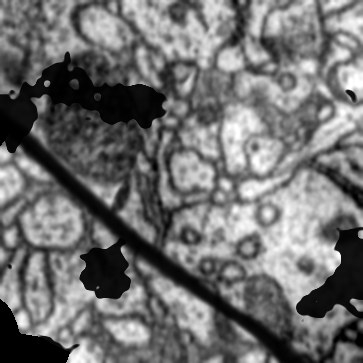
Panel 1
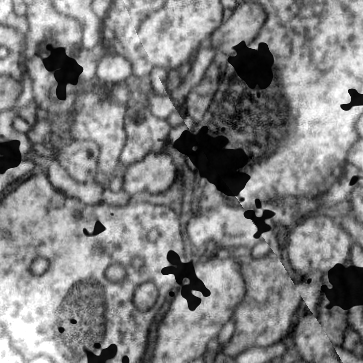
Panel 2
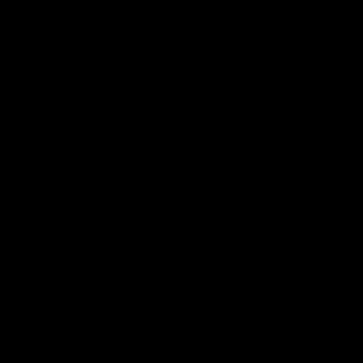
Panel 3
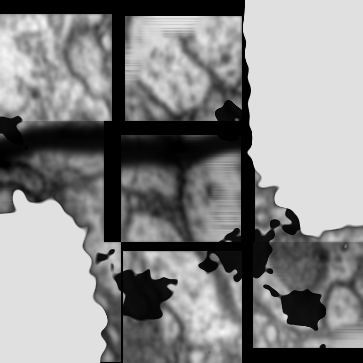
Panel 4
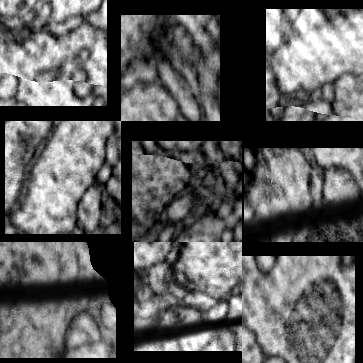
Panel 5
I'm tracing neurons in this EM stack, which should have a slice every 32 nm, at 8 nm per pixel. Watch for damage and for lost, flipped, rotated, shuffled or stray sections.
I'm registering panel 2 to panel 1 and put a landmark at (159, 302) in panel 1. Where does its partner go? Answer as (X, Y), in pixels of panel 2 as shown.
(222, 332)

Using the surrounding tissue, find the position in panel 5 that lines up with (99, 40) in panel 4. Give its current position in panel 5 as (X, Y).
(323, 183)

